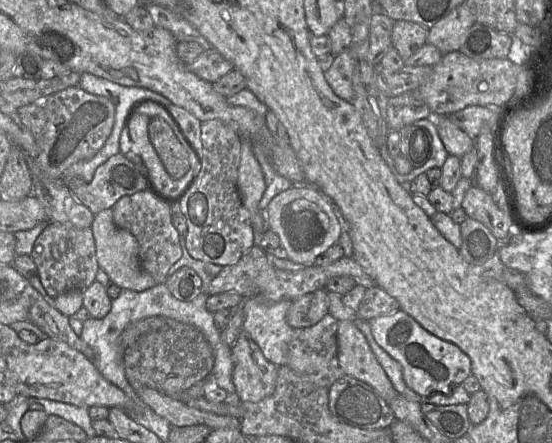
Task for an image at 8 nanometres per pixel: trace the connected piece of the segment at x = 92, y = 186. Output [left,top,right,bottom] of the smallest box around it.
[66,153,145,215]

